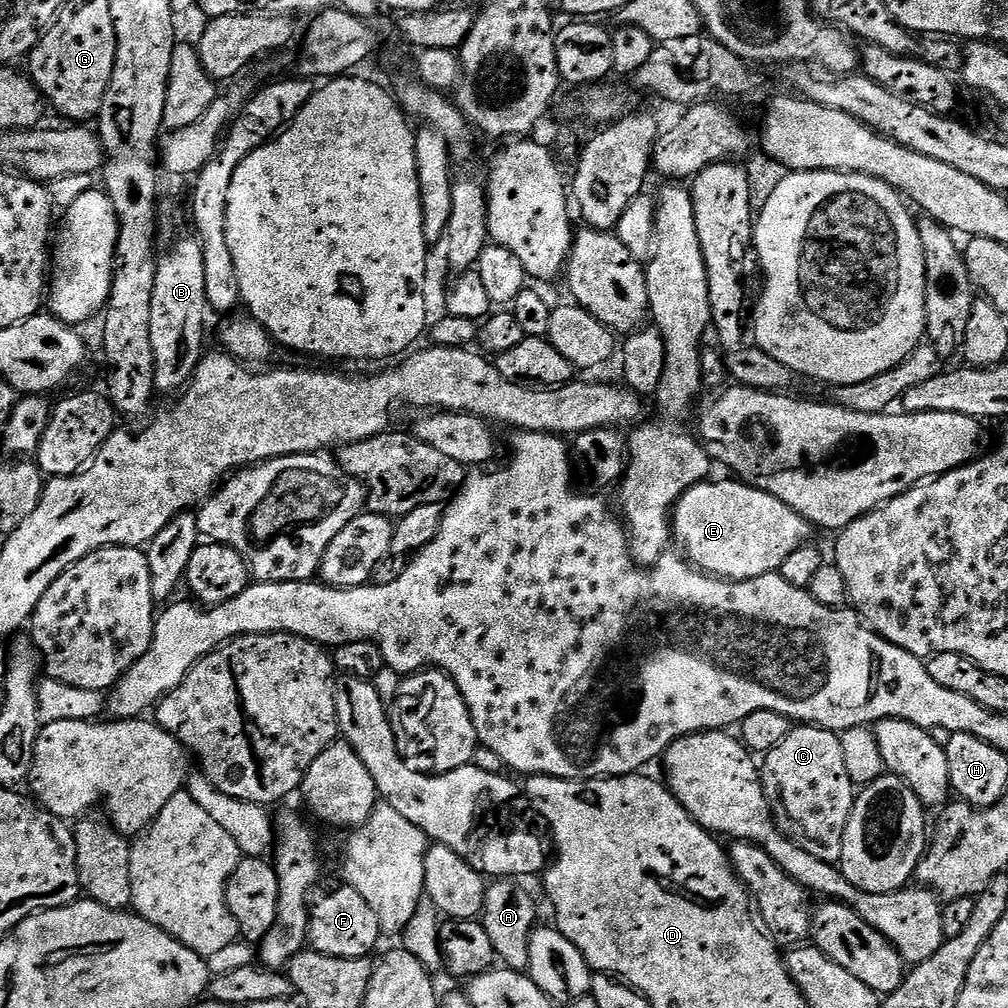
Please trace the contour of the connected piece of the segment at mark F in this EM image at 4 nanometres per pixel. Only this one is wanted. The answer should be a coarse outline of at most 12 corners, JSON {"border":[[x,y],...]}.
{"border":[[348,885],[313,897],[309,945],[365,959],[381,923]]}

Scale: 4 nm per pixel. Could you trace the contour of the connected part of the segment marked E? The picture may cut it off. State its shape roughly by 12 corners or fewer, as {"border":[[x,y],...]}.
{"border":[[735,479],[695,484],[675,543],[721,580],[779,573],[813,525]]}

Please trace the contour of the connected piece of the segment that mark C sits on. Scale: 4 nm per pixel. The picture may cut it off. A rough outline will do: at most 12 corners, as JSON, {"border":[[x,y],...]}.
{"border":[[796,726],[766,753],[800,847],[836,864],[858,795],[839,735]]}

